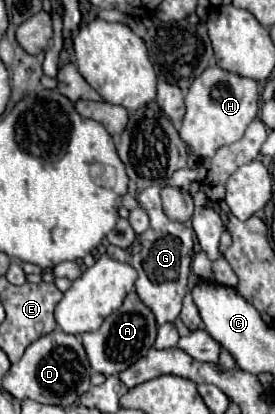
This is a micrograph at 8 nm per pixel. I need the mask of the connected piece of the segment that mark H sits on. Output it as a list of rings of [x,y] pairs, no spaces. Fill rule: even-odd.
[[[217,65],[207,67],[189,87],[185,95],[185,117],[179,129],[181,139],[199,157],[211,157],[219,147],[239,141],[247,125],[257,117],[259,111],[259,83],[237,73],[229,73]]]

